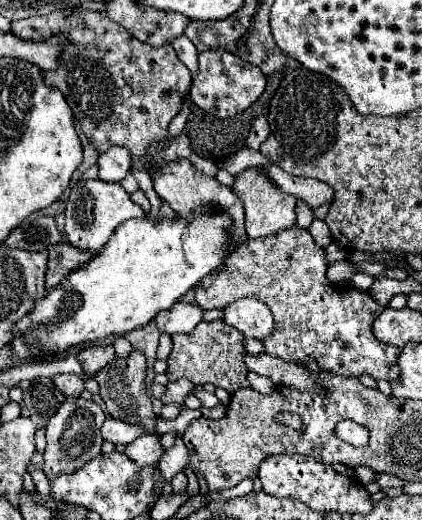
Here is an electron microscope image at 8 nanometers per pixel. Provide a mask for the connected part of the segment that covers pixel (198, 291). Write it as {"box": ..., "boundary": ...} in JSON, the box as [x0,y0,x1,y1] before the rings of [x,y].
{"box":[195,227,401,381],"boundary":[[[295,227],[277,233],[275,237],[249,239],[245,245],[241,245],[241,249],[229,253],[227,261],[219,269],[199,281],[199,285],[195,287],[195,299],[203,309],[223,309],[243,297],[255,297],[263,301],[275,317],[275,333],[267,337],[267,341],[263,341],[265,353],[269,353],[271,357],[279,357],[297,365],[307,365],[309,359],[315,359],[319,371],[329,371],[339,377],[361,377],[365,373],[377,381],[399,381],[397,357],[401,351],[395,345],[385,345],[377,341],[371,333],[371,321],[377,317],[379,311],[383,311],[383,307],[373,301],[369,293],[357,291],[349,285],[343,285],[343,293],[337,293],[335,287],[327,281],[325,271],[327,263],[323,247],[313,241],[307,229]]]}

